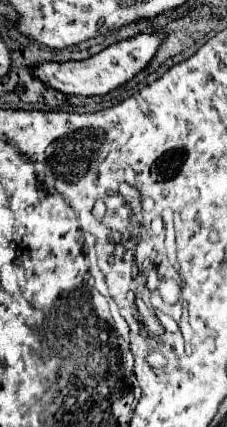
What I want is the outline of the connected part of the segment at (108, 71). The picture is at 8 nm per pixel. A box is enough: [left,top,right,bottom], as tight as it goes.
[34,28,168,96]

